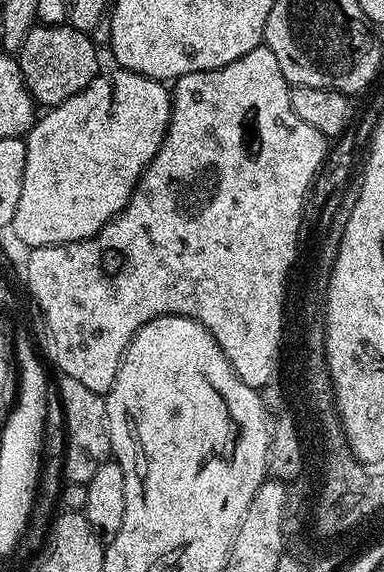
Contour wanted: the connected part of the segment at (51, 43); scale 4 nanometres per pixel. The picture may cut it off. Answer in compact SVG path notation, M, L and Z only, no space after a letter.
M38 24L33 27L31 32L27 32L27 40L23 40L16 60L21 65L21 74L25 77L25 87L38 107L52 108L63 104L63 100L75 96L83 88L87 88L87 84L91 84L91 80L97 78L102 66L100 60L97 59L97 46L89 38L92 37L86 31L77 30L68 24L63 26Z

